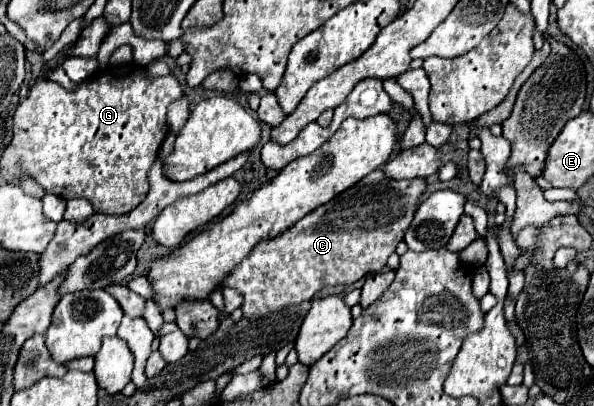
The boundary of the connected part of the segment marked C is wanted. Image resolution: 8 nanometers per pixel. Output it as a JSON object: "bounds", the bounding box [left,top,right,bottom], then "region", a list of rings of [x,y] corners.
{"bounds":[220,169,424,319],"region":[[[376,169],[364,179],[360,179],[354,187],[342,191],[338,197],[310,211],[306,217],[284,229],[274,239],[262,239],[258,245],[254,245],[254,249],[242,259],[242,263],[238,263],[222,279],[220,287],[236,289],[242,295],[242,313],[246,319],[262,319],[274,311],[282,311],[290,305],[298,305],[302,301],[312,299],[324,285],[352,285],[368,273],[378,273],[386,267],[388,257],[402,241],[424,189],[424,179],[394,181],[386,179],[382,169]]]}

